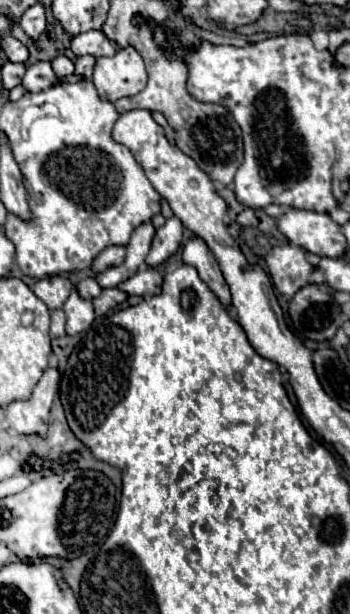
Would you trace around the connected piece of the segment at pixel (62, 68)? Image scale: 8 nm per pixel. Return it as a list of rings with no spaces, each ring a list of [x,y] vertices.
[[[56,57],[52,61],[52,69],[58,75],[58,79],[68,77],[68,75],[74,75],[74,63],[68,57]]]

